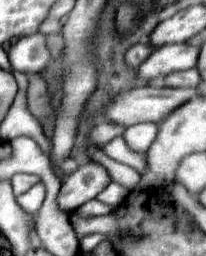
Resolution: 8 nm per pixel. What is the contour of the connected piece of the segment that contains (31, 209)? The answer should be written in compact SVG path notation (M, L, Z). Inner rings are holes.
M36 183L34 187L30 187L24 195L18 197L18 203L28 211L28 213L38 213L38 209L42 207L44 201L44 183Z

